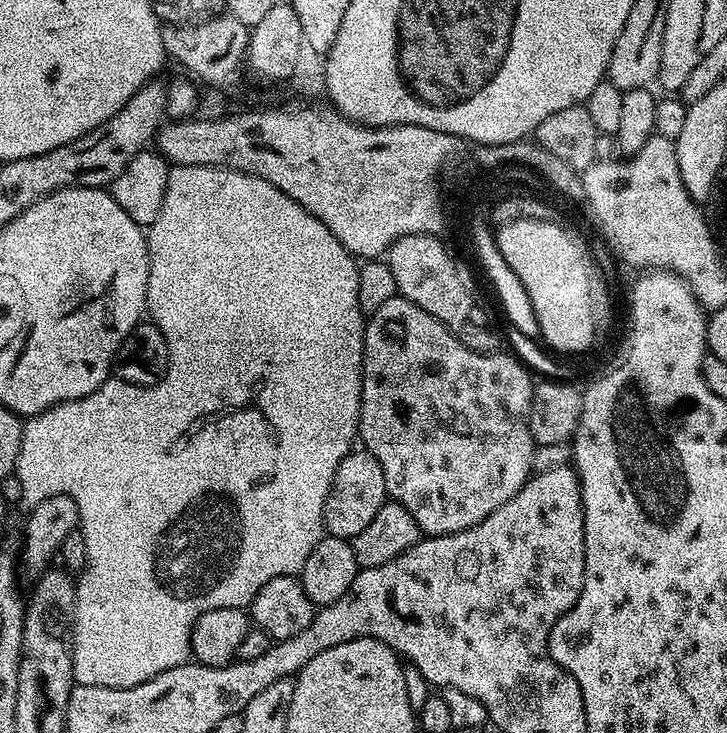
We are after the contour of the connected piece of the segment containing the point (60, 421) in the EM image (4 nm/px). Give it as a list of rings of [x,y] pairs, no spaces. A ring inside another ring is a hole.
[[[177,164],[169,167],[168,181],[166,182],[166,198],[162,198],[162,210],[152,224],[147,225],[148,261],[150,262],[150,278],[148,279],[147,315],[151,323],[162,330],[164,341],[168,347],[168,368],[157,384],[138,386],[125,380],[110,378],[94,394],[86,394],[86,398],[78,398],[70,402],[56,404],[45,412],[36,416],[27,417],[23,421],[24,433],[22,446],[18,450],[15,475],[22,481],[22,498],[24,504],[31,506],[42,502],[51,496],[69,496],[74,498],[76,509],[80,515],[78,530],[86,542],[86,562],[79,573],[76,585],[76,621],[72,623],[72,674],[76,684],[89,684],[90,686],[128,688],[138,686],[148,679],[162,674],[162,670],[170,670],[179,664],[189,663],[192,656],[192,627],[196,619],[210,610],[219,608],[244,608],[251,605],[252,599],[270,582],[270,578],[279,576],[296,576],[302,570],[306,558],[310,558],[310,550],[318,546],[318,542],[326,534],[324,530],[324,507],[326,498],[330,494],[330,486],[334,482],[334,474],[349,452],[353,451],[360,431],[360,395],[362,394],[362,378],[364,377],[364,329],[366,327],[366,314],[361,310],[358,302],[358,274],[360,269],[351,252],[347,252],[330,234],[330,230],[318,218],[310,215],[304,207],[294,198],[282,194],[270,182],[245,172],[235,172],[229,168],[211,168],[210,166],[182,166]]]

